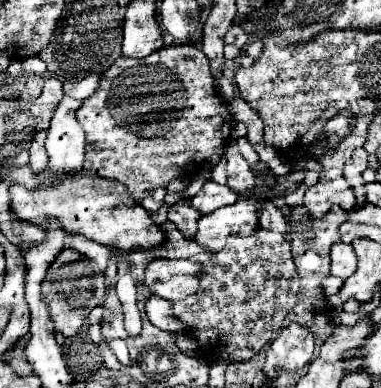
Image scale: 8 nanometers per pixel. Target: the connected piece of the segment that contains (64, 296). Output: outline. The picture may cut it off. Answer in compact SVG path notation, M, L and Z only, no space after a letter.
M65 249L61 253L61 257L57 257L55 265L51 265L51 269L49 269L47 277L45 277L43 297L45 297L47 305L49 305L49 313L51 313L53 321L55 321L55 331L61 333L63 337L73 337L81 329L81 325L83 325L85 317L91 313L91 309L103 303L105 293L107 293L107 281L101 277L101 273L99 275L91 275L91 277L61 279L65 265L73 265L73 263L83 261L83 259L85 259L85 255L81 255L79 251Z

